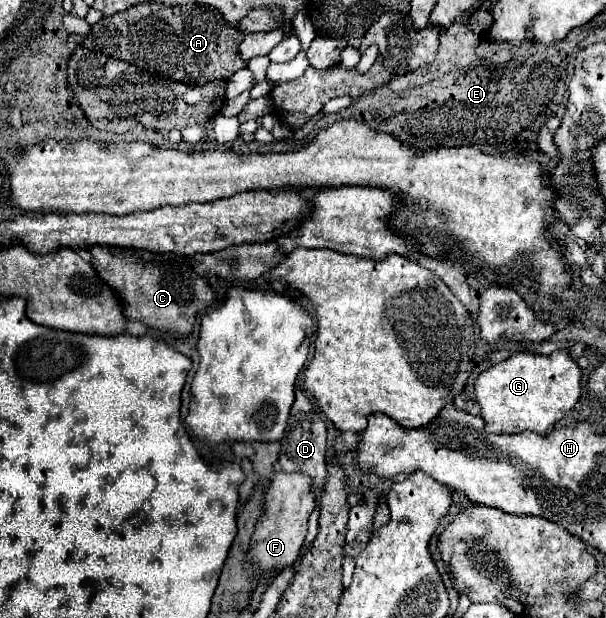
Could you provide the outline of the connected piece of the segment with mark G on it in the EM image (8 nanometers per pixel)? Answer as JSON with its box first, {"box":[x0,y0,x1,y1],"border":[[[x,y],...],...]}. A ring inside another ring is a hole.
{"box":[476,350,582,434],"border":[[[556,350],[550,356],[534,354],[534,352],[518,352],[508,356],[504,362],[498,362],[484,370],[476,380],[476,402],[480,404],[480,418],[484,420],[486,434],[518,434],[524,430],[546,434],[554,428],[554,424],[570,410],[580,398],[580,378],[582,370],[570,358],[568,350]]]}

